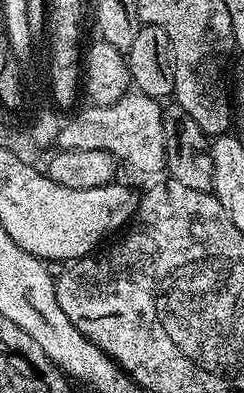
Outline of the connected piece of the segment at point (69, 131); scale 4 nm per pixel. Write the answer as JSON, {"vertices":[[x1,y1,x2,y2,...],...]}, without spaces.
{"vertices":[[129,92,109,106,85,105,85,110,77,109,72,119,65,121,57,134,55,145,61,150,81,150,82,152,94,152,101,150,112,155,113,159,129,162,136,170,144,174,156,174,163,171,166,166,164,156,164,110,161,103,155,98,139,92]]}

